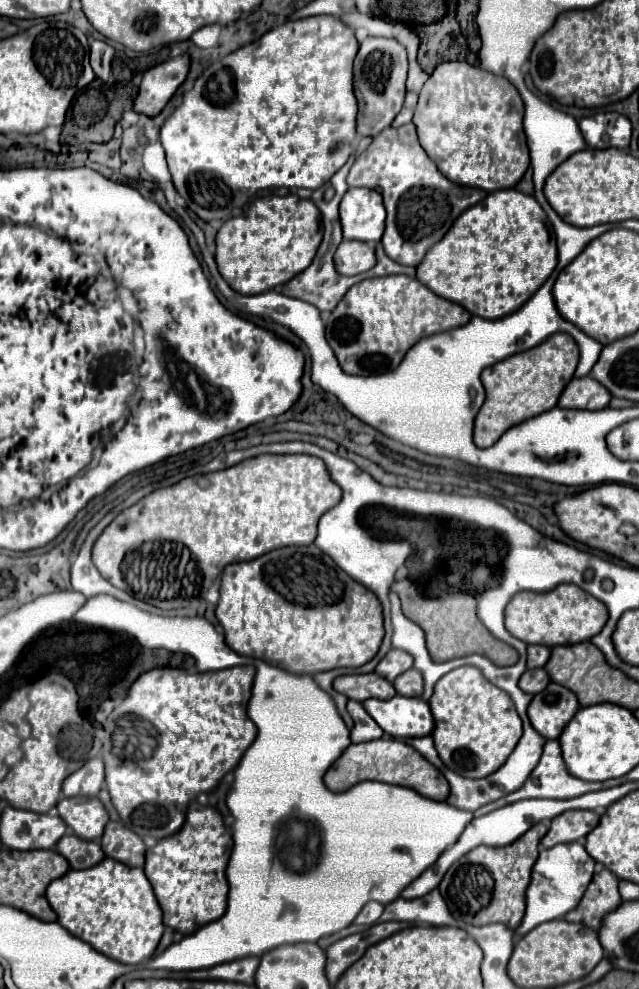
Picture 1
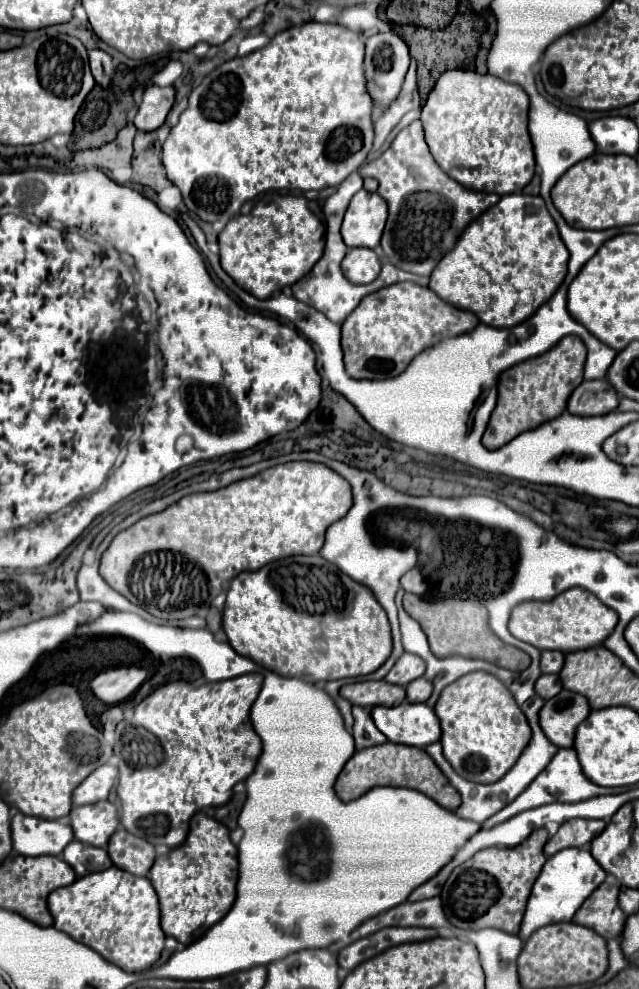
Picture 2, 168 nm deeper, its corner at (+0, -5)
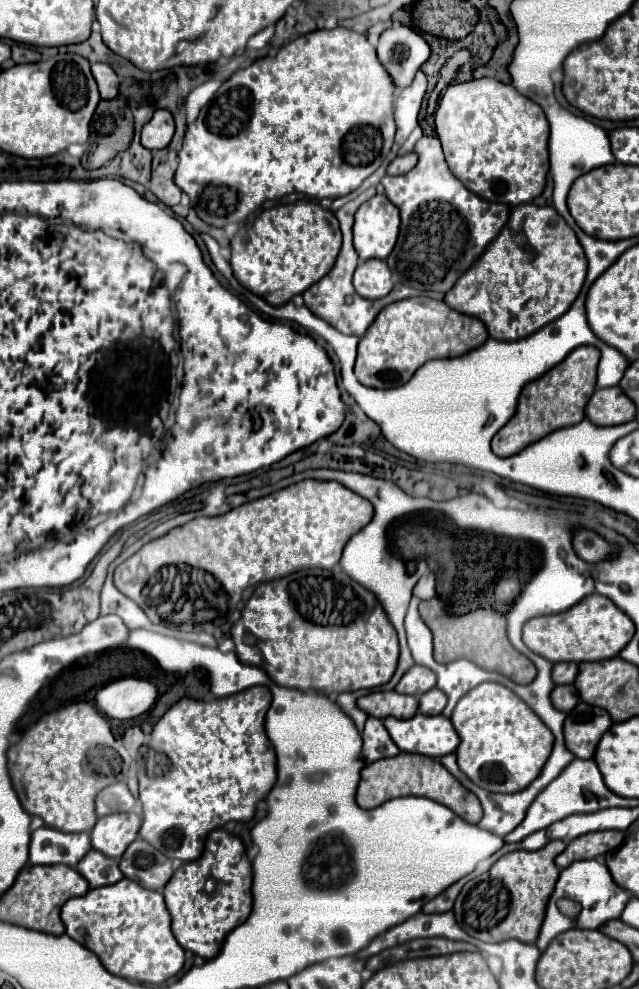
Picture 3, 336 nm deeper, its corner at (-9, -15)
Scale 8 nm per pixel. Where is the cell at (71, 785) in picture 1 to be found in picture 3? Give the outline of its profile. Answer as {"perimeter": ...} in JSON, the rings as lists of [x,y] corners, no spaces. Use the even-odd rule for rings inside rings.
{"perimeter":[[[115,782],[107,788],[103,788],[97,794],[95,806],[97,806],[97,816],[105,814],[115,814],[115,812],[129,812],[135,806],[135,798],[131,796],[129,788],[125,782]]]}

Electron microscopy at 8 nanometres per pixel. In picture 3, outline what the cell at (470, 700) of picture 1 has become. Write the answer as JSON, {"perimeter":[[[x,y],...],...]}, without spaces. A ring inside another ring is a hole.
{"perimeter":[[[483,682],[469,690],[457,702],[451,722],[461,738],[455,750],[461,772],[489,792],[519,792],[527,788],[553,748],[551,730],[521,698],[497,682]]]}

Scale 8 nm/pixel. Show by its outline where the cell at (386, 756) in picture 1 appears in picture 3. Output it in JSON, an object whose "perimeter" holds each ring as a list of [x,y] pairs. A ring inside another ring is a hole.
{"perimeter":[[[401,752],[393,758],[381,758],[377,762],[371,762],[361,770],[361,782],[357,788],[357,804],[363,810],[377,808],[383,802],[387,802],[391,798],[399,798],[399,796],[423,796],[423,798],[435,800],[435,802],[451,808],[459,818],[463,818],[465,822],[471,822],[471,824],[477,824],[483,816],[477,796],[473,792],[469,792],[467,788],[463,788],[445,770],[445,766],[435,758]]]}

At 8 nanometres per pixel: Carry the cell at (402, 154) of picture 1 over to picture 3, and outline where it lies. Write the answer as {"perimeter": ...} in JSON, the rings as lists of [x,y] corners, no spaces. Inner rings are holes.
{"perimeter":[[[423,136],[417,140],[413,152],[419,156],[417,164],[413,170],[401,176],[383,176],[381,184],[385,188],[385,196],[399,208],[401,212],[401,230],[397,244],[393,252],[387,258],[387,266],[391,268],[393,282],[401,282],[405,286],[417,288],[417,290],[431,290],[431,292],[441,292],[445,294],[455,280],[481,256],[483,248],[501,232],[505,222],[509,220],[509,206],[497,204],[497,202],[487,202],[473,192],[465,190],[463,184],[451,174],[443,152],[441,144],[435,136]]]}

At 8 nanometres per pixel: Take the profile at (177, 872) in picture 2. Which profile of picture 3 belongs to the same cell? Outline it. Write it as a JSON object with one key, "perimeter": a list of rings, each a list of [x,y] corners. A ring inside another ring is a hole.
{"perimeter":[[[223,828],[213,830],[207,836],[203,854],[175,870],[163,888],[175,940],[185,950],[191,950],[205,960],[213,958],[225,936],[235,926],[243,924],[251,912],[251,878],[251,862],[245,856],[243,842]]]}

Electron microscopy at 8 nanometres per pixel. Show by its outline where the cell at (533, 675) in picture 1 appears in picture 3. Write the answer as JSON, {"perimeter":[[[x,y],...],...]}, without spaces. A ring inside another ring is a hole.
{"perimeter":[[[555,686],[551,692],[551,702],[557,710],[561,712],[569,712],[575,708],[575,704],[579,702],[579,692],[577,688],[571,686]]]}

